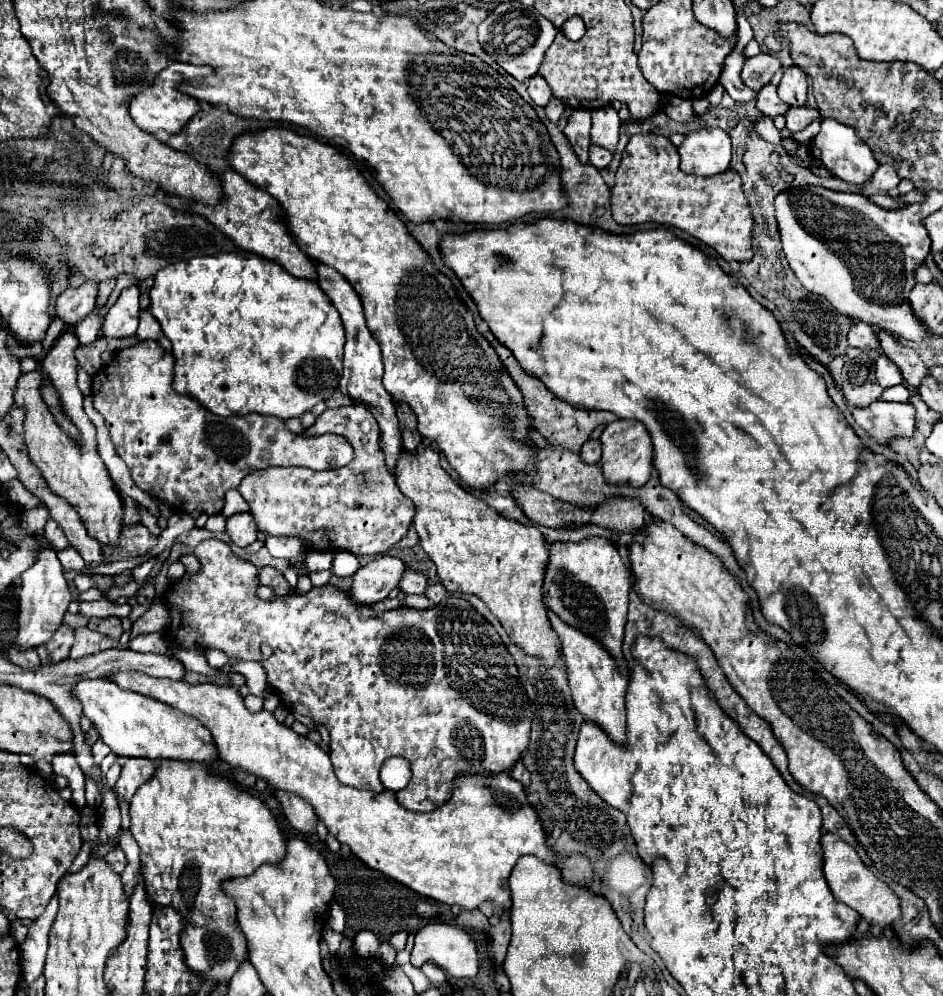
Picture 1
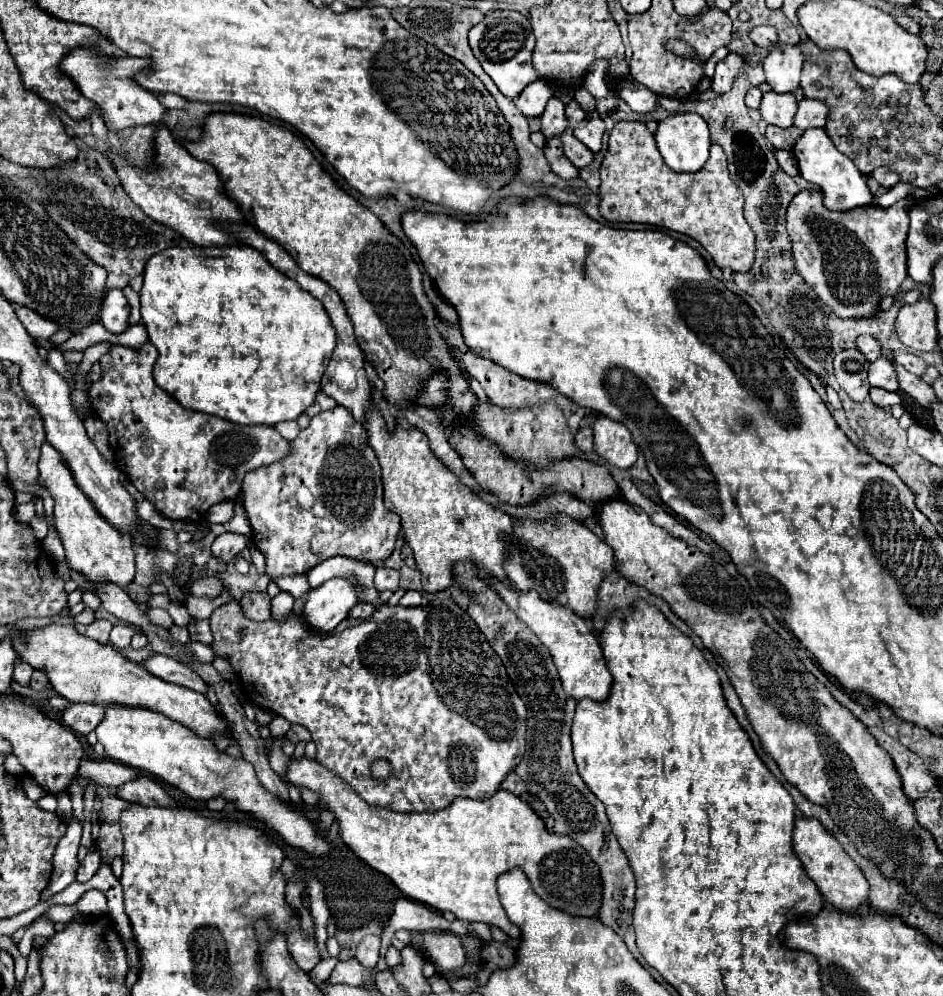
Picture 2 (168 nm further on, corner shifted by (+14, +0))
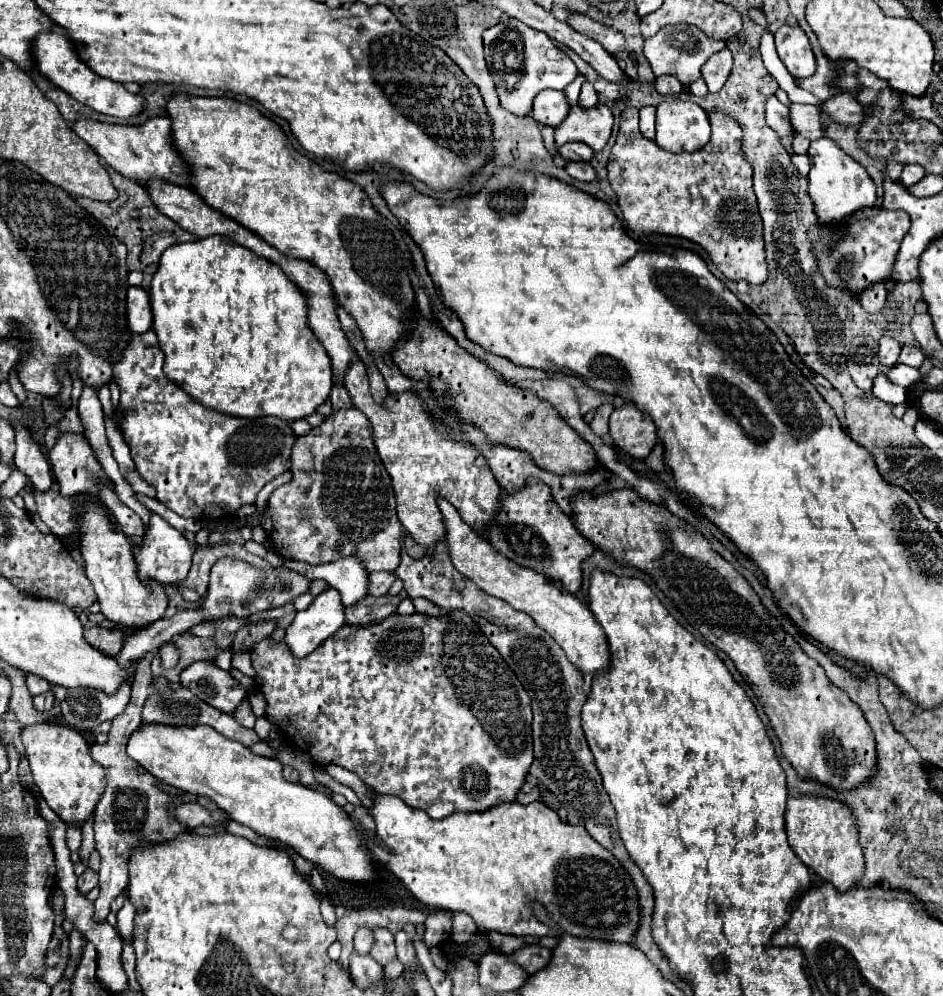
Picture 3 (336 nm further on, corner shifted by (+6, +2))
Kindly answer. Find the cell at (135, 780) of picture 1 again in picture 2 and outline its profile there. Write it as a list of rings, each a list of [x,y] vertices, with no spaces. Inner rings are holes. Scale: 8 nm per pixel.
[[[137,778],[133,782],[127,782],[119,788],[119,794],[121,798],[125,798],[127,802],[135,802],[135,804],[141,804],[141,806],[173,806],[177,808],[179,804],[165,792],[165,788],[151,780],[151,778]]]

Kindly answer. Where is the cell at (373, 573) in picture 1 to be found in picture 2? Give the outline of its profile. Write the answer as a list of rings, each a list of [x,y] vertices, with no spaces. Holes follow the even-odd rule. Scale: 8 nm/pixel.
[[[333,578],[313,588],[303,606],[303,622],[315,632],[327,634],[347,618],[349,608],[357,604],[357,592],[345,578]]]

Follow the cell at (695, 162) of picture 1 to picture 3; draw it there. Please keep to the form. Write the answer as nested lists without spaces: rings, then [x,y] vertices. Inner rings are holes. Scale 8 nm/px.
[[[665,100],[657,106],[657,138],[655,142],[671,152],[697,152],[711,138],[707,112],[695,102]]]

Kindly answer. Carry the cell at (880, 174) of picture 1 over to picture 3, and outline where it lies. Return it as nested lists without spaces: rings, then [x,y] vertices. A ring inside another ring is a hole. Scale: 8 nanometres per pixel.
[[[907,164],[907,166],[903,168],[901,176],[899,176],[899,182],[901,182],[903,186],[911,186],[911,184],[919,182],[923,176],[925,176],[925,170],[923,170],[919,164]]]

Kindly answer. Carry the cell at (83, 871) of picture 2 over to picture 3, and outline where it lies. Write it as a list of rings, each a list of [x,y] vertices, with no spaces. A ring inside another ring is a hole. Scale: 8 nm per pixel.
[[[85,868],[85,872],[77,880],[77,888],[81,894],[87,894],[91,888],[97,886],[97,872],[93,868]]]

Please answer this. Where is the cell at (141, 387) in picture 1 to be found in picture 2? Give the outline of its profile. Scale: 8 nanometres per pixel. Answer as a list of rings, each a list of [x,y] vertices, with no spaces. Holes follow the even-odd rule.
[[[145,342],[139,348],[129,346],[113,346],[101,360],[103,378],[95,382],[89,390],[89,402],[93,412],[99,414],[107,428],[111,446],[117,452],[117,464],[129,476],[131,484],[149,498],[149,502],[169,520],[183,520],[183,522],[199,522],[207,516],[209,508],[219,502],[233,502],[243,484],[243,476],[259,466],[269,466],[289,454],[289,442],[267,424],[241,426],[205,412],[195,412],[183,408],[171,394],[161,390],[153,380],[153,366],[157,360],[157,348],[151,342]]]

